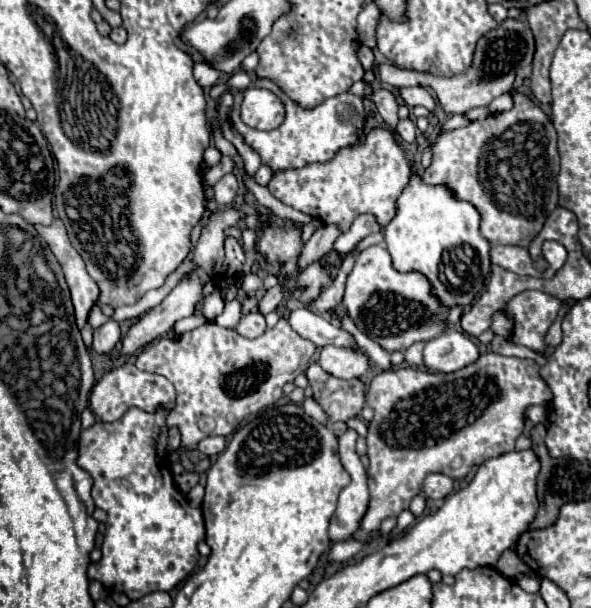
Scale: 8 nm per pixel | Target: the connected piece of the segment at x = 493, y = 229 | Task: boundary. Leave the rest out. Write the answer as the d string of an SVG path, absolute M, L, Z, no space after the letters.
M511 90L511 96L511 110L489 114L485 120L469 122L463 128L439 134L431 144L433 160L431 166L423 172L423 180L427 184L445 184L455 192L459 200L471 202L481 214L481 234L491 244L529 246L559 202L555 184L555 176L559 174L557 132L545 112L539 108L539 104L517 90Z

